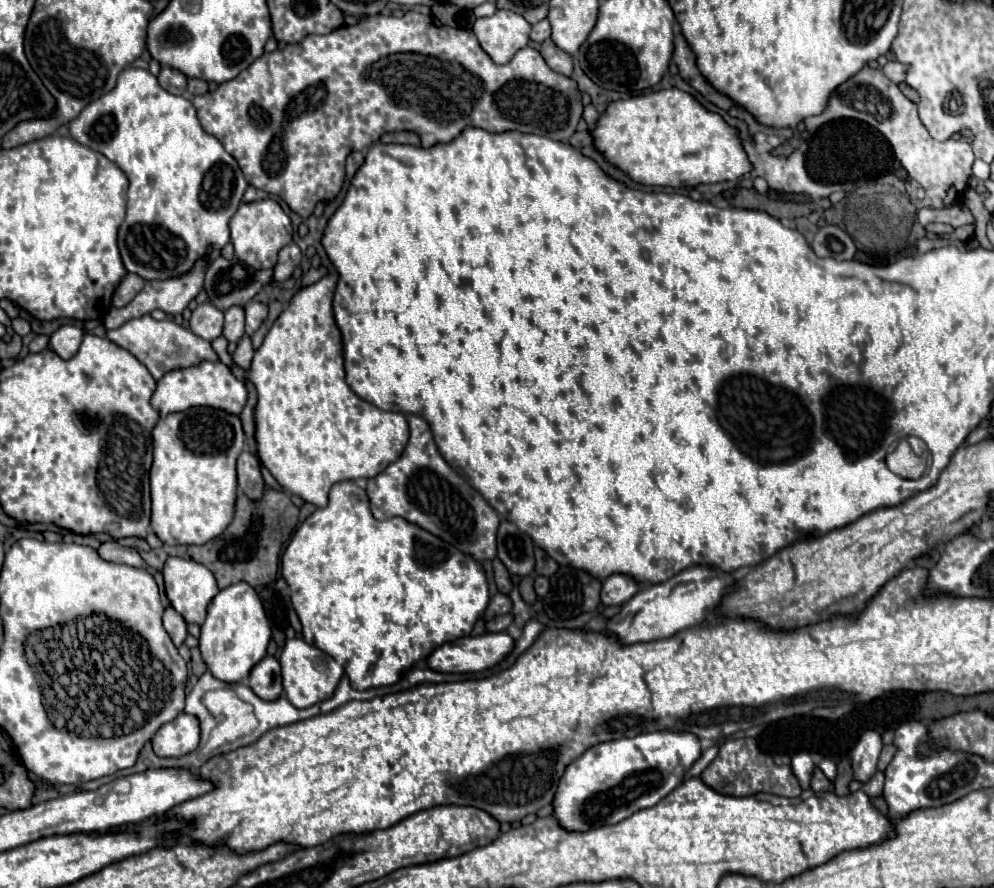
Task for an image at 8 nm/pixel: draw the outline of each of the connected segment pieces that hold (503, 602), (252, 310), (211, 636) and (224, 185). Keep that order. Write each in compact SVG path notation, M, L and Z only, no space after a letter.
M496 594L496 596L490 600L488 608L486 608L486 620L494 618L494 616L508 614L510 610L512 610L512 602L510 602L510 598L504 596L504 594Z
M248 302L246 304L246 336L252 336L264 318L268 316L268 306L262 302Z
M248 582L230 584L210 600L206 622L202 624L200 650L204 662L208 664L208 670L214 672L218 680L224 682L246 680L252 666L266 656L268 642L270 642L268 618L258 594Z
M124 68L116 88L90 102L68 128L76 142L104 154L128 176L128 208L118 232L118 248L128 272L138 274L144 280L176 278L186 274L196 260L204 256L208 246L214 246L212 258L216 258L220 248L228 244L228 222L238 210L248 184L240 166L224 150L222 142L204 132L190 100L166 92L148 70Z

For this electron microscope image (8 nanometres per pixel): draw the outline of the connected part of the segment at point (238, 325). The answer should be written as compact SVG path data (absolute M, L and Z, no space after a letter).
M230 306L226 310L224 336L230 342L238 342L244 336L244 308L242 306Z

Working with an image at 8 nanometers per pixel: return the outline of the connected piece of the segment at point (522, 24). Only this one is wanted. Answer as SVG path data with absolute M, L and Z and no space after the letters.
M498 10L490 18L478 18L474 34L496 64L506 64L530 42L530 24L512 10Z

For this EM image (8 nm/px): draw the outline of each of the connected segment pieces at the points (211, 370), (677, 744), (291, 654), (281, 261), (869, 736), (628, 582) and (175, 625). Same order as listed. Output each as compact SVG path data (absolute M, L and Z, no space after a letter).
M202 360L196 366L176 368L176 370L166 372L156 382L156 390L152 394L150 404L162 416L172 414L172 412L182 412L192 406L210 406L210 408L218 408L218 410L224 410L230 414L240 414L242 408L246 406L246 400L248 400L248 390L244 386L244 382L238 380L226 364L222 364L220 360L216 360L216 362Z
M658 730L596 744L566 768L566 776L562 776L558 796L554 798L554 816L558 816L564 828L578 832L618 824L634 812L658 804L682 784L684 776L680 768L688 768L684 766L684 756L690 756L690 766L702 756L702 742L692 732Z
M302 638L286 640L284 650L280 654L280 666L282 666L282 686L284 696L296 706L296 708L308 708L310 704L316 704L318 700L326 700L330 692L338 686L338 680L344 674L342 664L338 664L330 654L322 652L320 648L304 642Z
M288 244L286 248L282 248L280 256L278 256L278 264L274 266L274 280L278 282L284 282L292 276L294 268L300 264L300 258L302 258L302 252L296 244Z
M864 730L852 750L852 770L856 780L868 780L876 772L876 762L882 750L882 736L876 730Z
M612 574L602 586L602 604L616 606L628 602L640 590L640 582L626 574Z
M168 606L166 612L164 612L164 628L166 628L166 632L170 634L170 638L176 646L180 646L184 642L186 634L188 634L184 618L172 606Z

